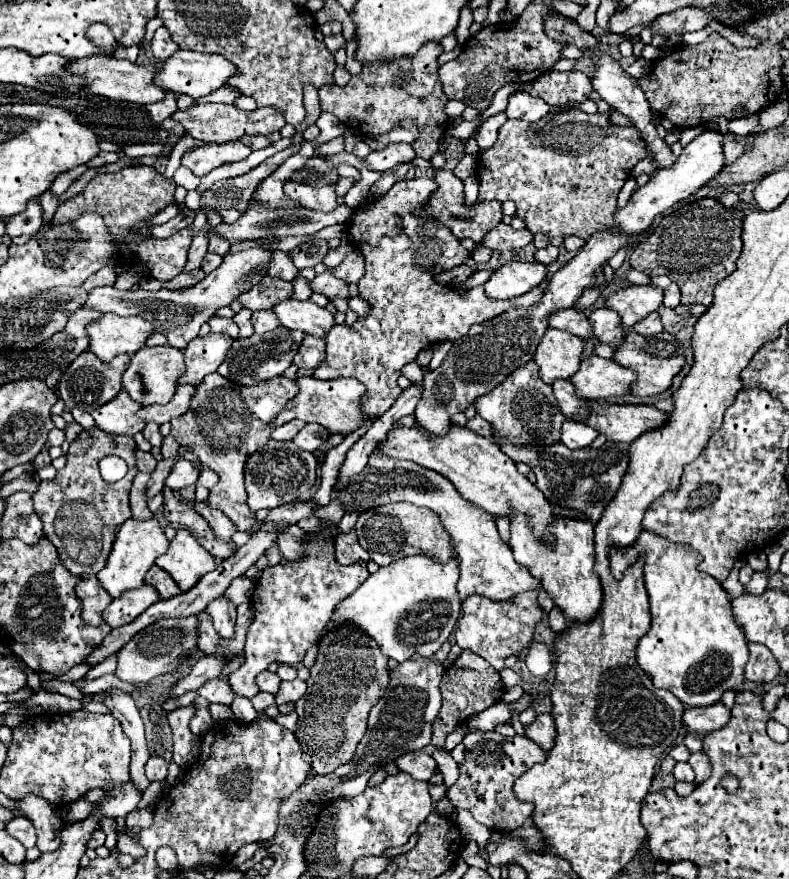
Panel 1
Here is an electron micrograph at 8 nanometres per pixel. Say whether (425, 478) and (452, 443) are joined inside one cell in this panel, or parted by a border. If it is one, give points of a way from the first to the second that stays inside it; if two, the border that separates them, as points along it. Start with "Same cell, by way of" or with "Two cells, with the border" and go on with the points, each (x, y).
Two cells, with the border (405, 460), (413, 461), (418, 465), (422, 465), (422, 467), (426, 467), (426, 469), (437, 471), (440, 475), (447, 477), (454, 487)

